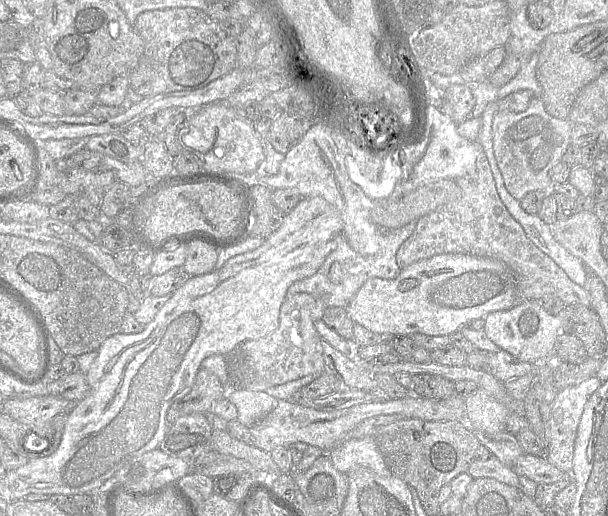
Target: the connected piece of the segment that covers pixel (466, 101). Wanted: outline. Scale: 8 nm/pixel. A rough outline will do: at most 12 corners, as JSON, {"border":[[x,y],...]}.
{"border":[[466,85],[443,91],[440,110],[455,123],[471,117],[475,98]]}

